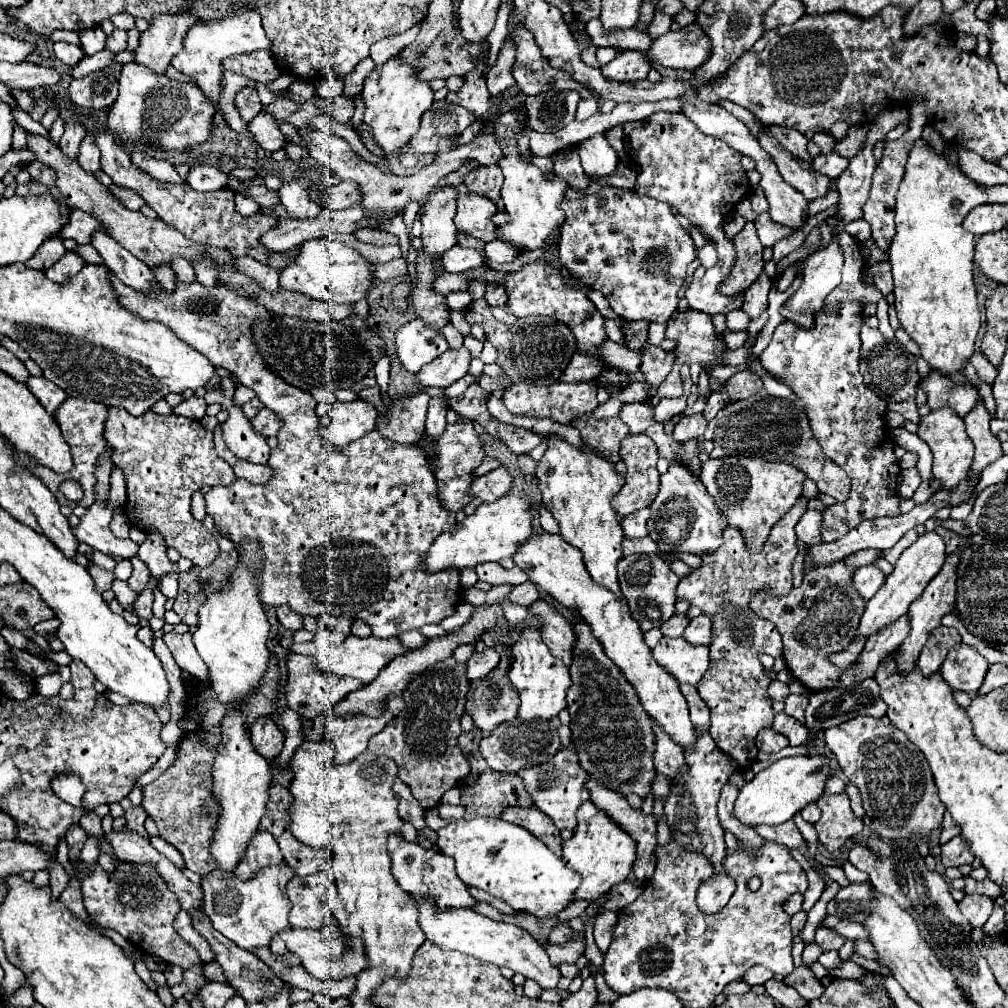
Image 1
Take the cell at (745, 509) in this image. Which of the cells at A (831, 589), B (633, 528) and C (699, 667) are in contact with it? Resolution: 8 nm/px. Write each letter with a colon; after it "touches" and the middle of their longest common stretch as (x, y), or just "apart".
A: apart
B: apart
C: apart

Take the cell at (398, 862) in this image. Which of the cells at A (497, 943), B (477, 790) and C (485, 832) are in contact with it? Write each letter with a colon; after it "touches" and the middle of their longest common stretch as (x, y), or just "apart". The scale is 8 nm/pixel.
A: touches (443, 907)
B: apart
C: touches (454, 865)

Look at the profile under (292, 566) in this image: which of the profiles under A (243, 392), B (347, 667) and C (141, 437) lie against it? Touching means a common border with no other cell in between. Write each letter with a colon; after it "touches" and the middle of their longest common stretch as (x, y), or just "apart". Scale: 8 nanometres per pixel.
A: touches (249, 388)
B: touches (383, 637)
C: touches (225, 485)

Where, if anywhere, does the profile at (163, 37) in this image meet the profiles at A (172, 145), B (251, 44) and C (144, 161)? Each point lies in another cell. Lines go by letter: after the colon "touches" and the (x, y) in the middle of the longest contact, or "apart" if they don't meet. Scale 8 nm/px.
A: touches (148, 68)
B: touches (182, 43)
C: apart

